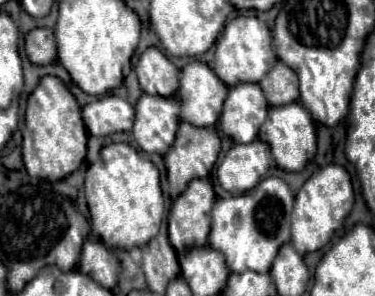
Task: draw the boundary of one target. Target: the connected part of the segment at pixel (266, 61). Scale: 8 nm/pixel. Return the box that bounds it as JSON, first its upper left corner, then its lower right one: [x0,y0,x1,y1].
[214,16,276,86]

